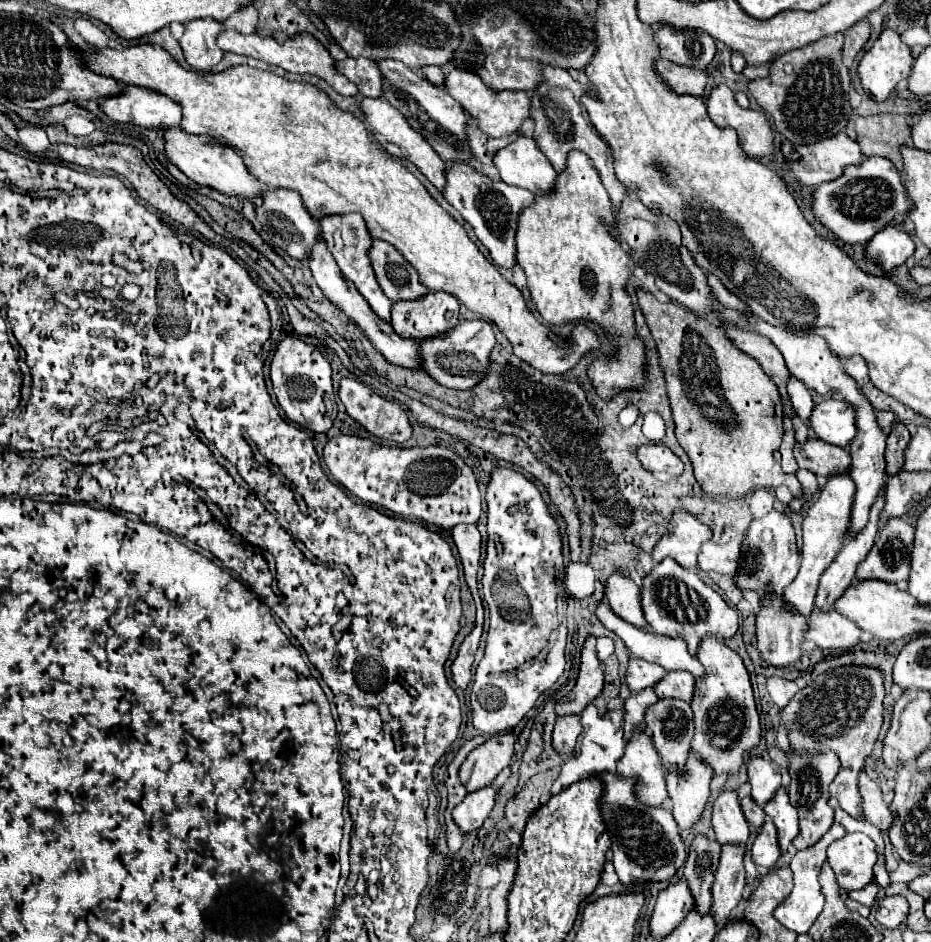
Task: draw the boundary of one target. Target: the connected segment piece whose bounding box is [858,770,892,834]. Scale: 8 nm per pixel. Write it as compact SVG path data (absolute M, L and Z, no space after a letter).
M862 770L858 776L858 788L860 788L860 796L862 796L862 818L870 824L874 824L882 834L888 830L892 816L888 810L888 804L882 802L882 792L878 788L878 784L874 780L870 780L866 776L866 772Z

